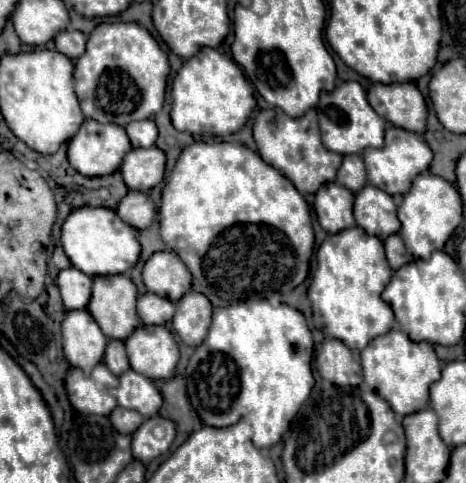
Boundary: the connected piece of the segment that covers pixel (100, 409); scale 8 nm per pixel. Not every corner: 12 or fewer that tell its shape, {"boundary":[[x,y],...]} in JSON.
{"boundary":[[96,364],[72,368],[66,392],[82,414],[108,416],[116,408],[118,378]]}

